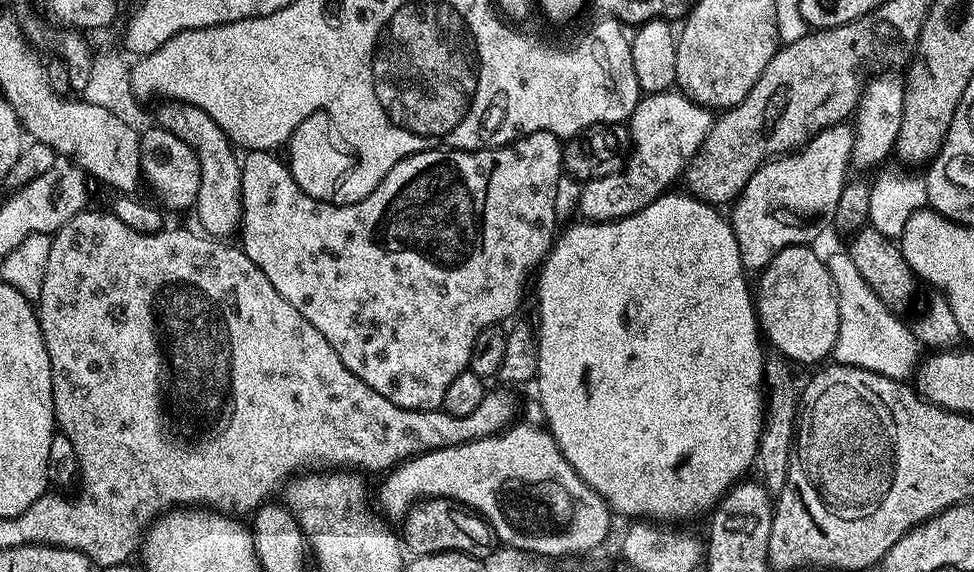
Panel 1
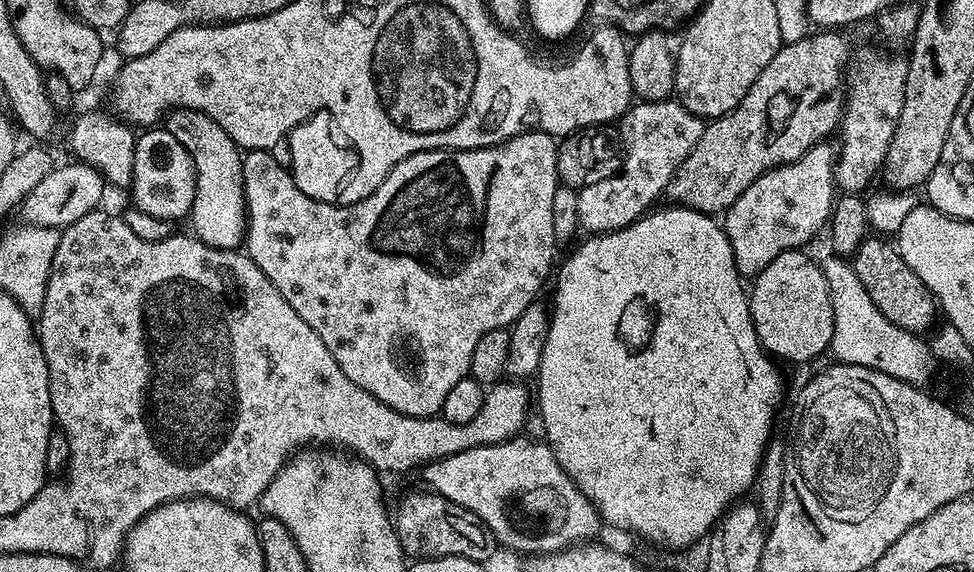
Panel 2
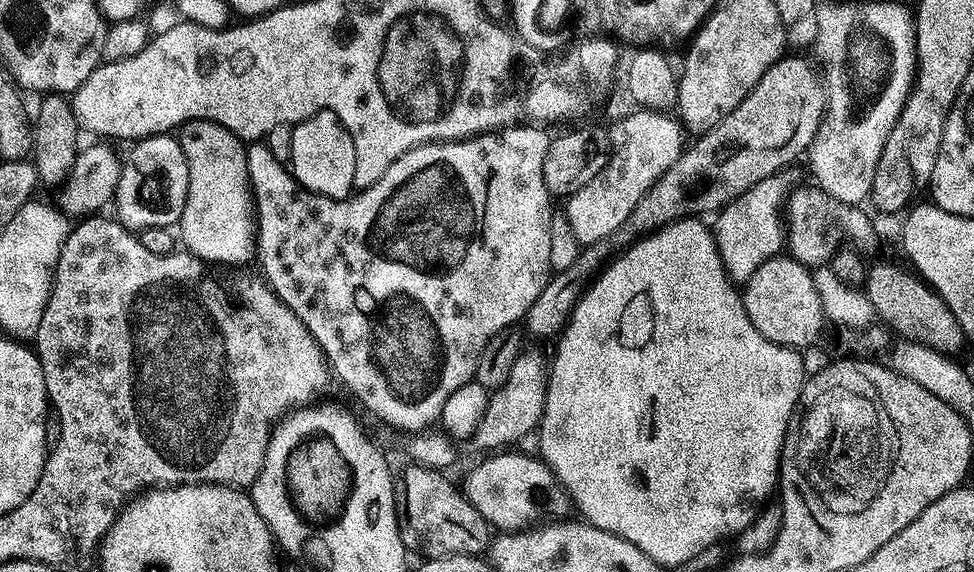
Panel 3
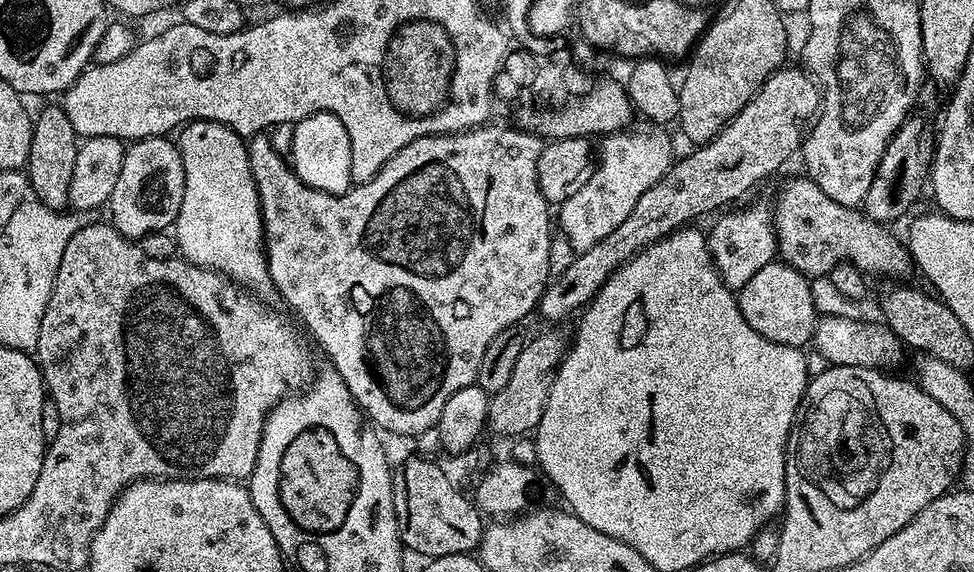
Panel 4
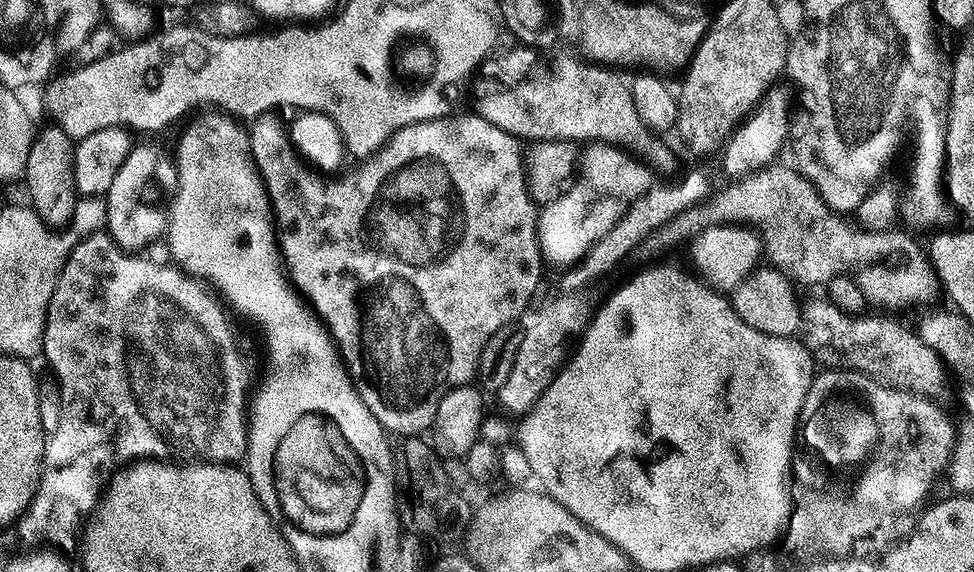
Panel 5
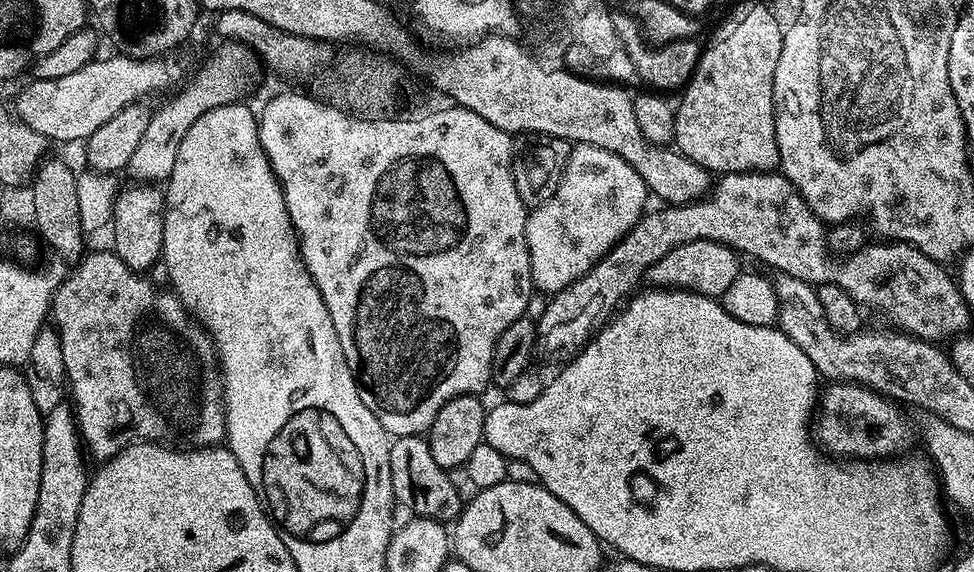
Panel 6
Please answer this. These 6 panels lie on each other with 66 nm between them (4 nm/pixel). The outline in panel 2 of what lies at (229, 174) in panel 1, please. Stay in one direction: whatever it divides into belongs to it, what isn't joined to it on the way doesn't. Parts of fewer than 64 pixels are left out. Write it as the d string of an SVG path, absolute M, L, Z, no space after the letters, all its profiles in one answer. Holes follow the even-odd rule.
M171 109L163 117L162 126L174 134L182 146L186 146L196 167L196 193L190 213L191 231L202 242L215 248L239 249L246 236L241 148L228 137L222 126L218 126L218 122L214 122L214 118L206 118L206 114L198 110Z

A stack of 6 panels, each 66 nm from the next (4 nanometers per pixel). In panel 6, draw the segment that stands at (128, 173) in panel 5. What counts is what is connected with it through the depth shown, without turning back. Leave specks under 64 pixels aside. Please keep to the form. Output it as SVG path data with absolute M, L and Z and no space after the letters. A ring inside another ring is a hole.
M132 182L129 188L121 187L116 193L114 202L114 214L110 225L112 232L111 251L116 253L118 258L130 271L141 274L147 273L147 268L152 268L161 261L164 254L164 206L166 203L166 192L163 187L152 182Z

